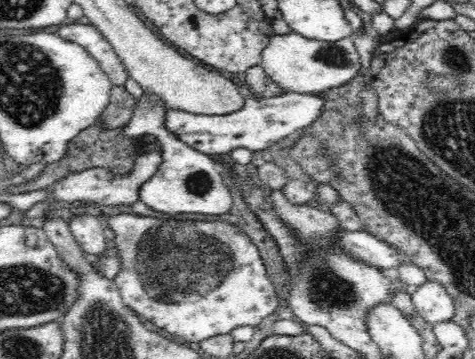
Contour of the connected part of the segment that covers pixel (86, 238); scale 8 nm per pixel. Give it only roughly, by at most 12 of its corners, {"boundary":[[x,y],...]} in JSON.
{"boundary":[[79,215],[68,224],[79,247],[102,256],[105,220]]}

